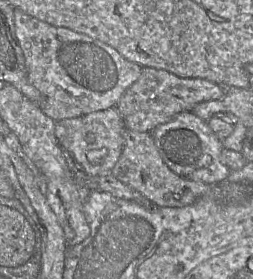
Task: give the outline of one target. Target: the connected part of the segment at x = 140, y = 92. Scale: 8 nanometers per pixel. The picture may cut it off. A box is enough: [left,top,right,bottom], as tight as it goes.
[116,67,226,132]

